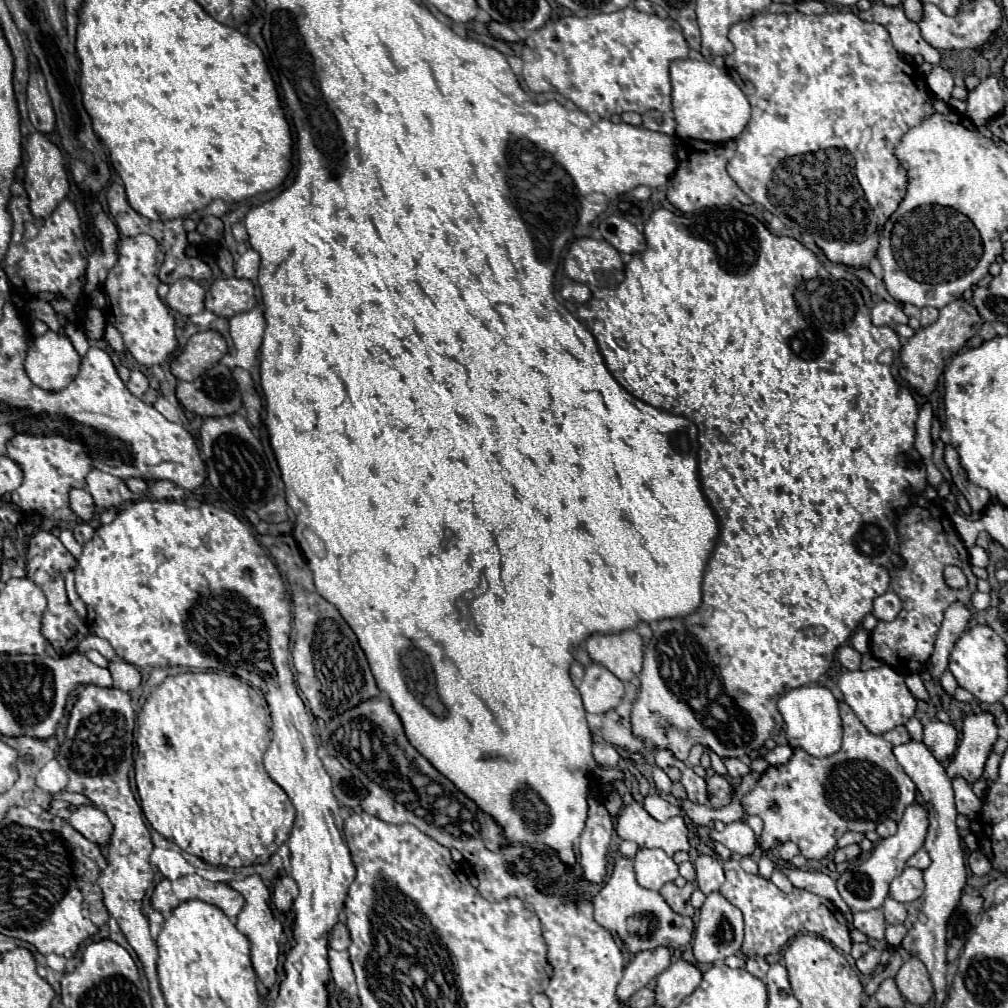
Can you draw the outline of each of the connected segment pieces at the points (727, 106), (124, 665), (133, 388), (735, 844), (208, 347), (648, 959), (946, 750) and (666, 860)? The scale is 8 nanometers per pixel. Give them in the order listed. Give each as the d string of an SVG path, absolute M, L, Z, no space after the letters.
M674 60L670 64L672 78L672 110L676 118L676 134L706 142L730 142L750 120L750 102L734 84L726 70L706 60Z
M112 660L108 664L108 670L110 670L112 678L114 678L114 688L132 692L142 682L142 676L140 676L138 668L132 666L132 664L128 664L128 662L124 662L124 660Z
M132 370L132 376L130 376L130 380L128 380L126 388L128 388L134 396L142 398L142 396L144 396L144 392L148 390L148 378L146 378L140 370Z
M732 822L722 832L712 832L712 838L716 842L722 842L726 848L730 848L734 854L750 856L756 850L756 834L746 822Z
M214 330L198 332L198 334L190 336L186 348L172 360L170 372L178 380L192 382L204 370L214 366L226 354L226 350L228 350L228 346L218 332L214 332Z
M658 946L654 950L642 950L632 956L628 966L624 968L624 976L618 984L618 998L626 1002L634 992L648 986L662 970L666 970L672 962L672 954L666 946Z
M934 720L924 726L924 740L922 742L934 754L934 758L938 758L938 762L944 762L956 750L958 732L952 724L944 724L940 720Z
M640 848L634 858L636 880L648 890L660 890L666 882L678 878L678 864L664 850Z

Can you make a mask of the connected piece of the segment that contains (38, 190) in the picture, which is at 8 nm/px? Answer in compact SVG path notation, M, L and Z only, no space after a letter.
M32 132L26 144L26 152L30 156L26 164L26 174L24 174L23 186L28 198L30 198L30 212L34 218L48 218L58 202L62 202L69 192L69 174L64 166L62 152L52 144L44 134Z

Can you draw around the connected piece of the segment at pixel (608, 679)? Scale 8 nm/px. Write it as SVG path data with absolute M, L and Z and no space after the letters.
M592 662L586 668L578 690L582 694L586 712L604 714L606 710L616 708L620 704L624 694L624 682L620 678L614 678L614 674L610 674L610 670L606 670L604 666Z

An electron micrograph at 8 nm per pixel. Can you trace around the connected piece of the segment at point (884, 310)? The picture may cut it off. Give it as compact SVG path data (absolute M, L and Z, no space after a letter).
M878 302L871 309L871 320L874 326L898 326L898 324L906 324L908 316L902 312L902 308L898 308L896 304L890 302Z

